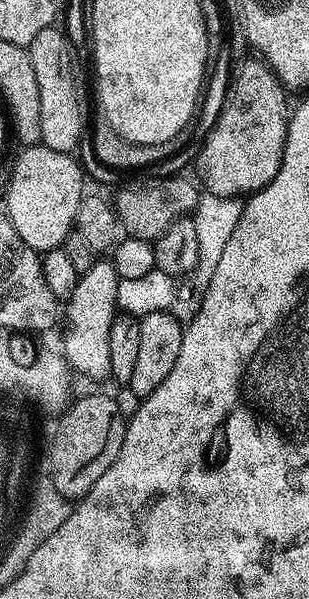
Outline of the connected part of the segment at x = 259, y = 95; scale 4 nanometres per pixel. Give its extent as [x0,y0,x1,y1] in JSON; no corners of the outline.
[196,58,291,195]

